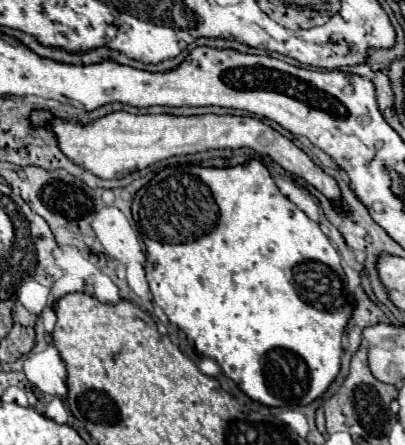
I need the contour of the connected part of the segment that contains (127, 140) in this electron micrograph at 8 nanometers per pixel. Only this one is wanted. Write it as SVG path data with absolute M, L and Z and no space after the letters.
M32 110L28 116L32 128L48 126L56 136L60 150L78 166L96 174L98 178L122 178L134 170L142 170L158 160L176 154L196 154L212 148L252 148L260 154L268 154L284 170L304 178L308 184L318 188L326 198L338 200L340 190L332 176L318 168L310 156L306 156L288 138L272 130L268 124L254 116L234 116L234 114L202 114L202 116L176 116L176 114L130 114L124 110L110 112L94 122L82 124L76 120L64 120L48 110Z

